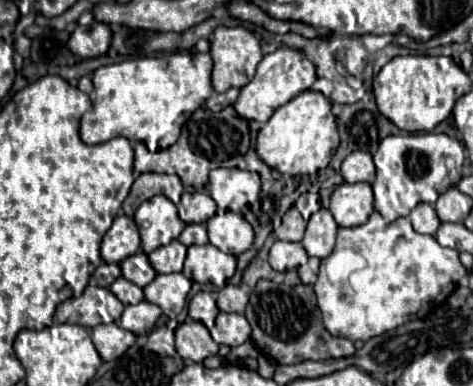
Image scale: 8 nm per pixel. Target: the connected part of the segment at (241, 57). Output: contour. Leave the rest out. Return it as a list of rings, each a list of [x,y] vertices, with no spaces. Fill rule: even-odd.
[[[217,27],[211,39],[211,57],[213,57],[213,73],[211,73],[211,83],[217,93],[225,93],[231,87],[245,87],[253,75],[255,67],[261,61],[263,53],[259,47],[257,37],[243,29],[243,27]]]

